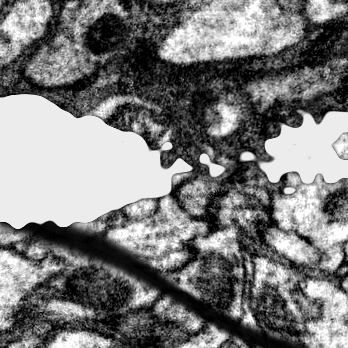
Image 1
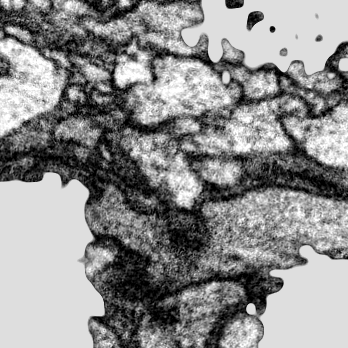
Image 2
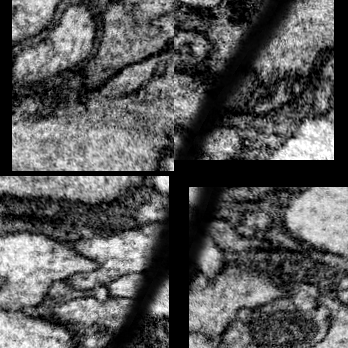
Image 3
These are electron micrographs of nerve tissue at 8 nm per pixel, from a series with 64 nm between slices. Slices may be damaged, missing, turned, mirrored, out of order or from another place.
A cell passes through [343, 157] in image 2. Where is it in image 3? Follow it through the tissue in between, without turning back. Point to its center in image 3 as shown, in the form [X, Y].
[27, 263]

